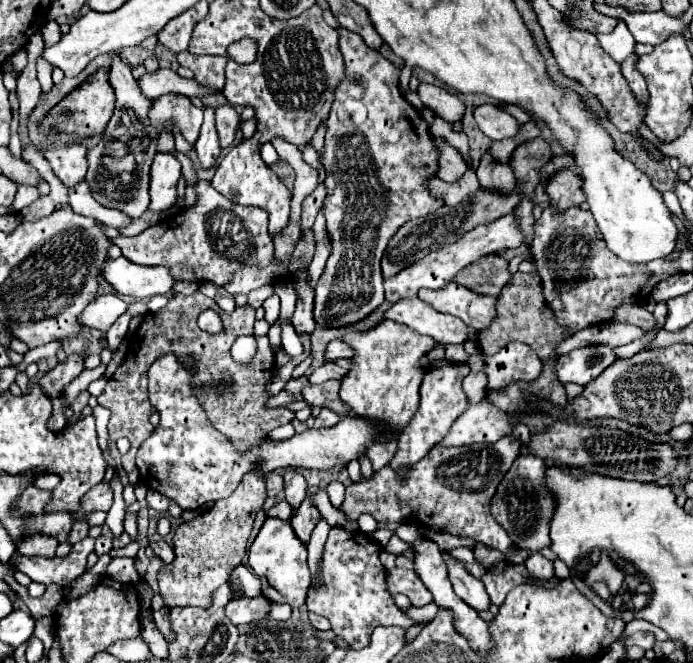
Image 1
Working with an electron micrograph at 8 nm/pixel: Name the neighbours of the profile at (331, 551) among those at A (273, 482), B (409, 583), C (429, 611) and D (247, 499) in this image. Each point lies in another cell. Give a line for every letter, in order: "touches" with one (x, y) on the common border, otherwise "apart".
A: apart
B: touches (386, 584)
C: touches (409, 615)
D: apart

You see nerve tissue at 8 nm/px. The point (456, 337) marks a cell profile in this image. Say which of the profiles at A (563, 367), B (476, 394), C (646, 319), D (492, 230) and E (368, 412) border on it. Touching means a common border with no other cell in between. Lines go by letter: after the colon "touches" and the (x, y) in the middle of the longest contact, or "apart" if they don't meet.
A: apart
B: apart
C: apart
D: touches (404, 298)
E: touches (412, 328)

